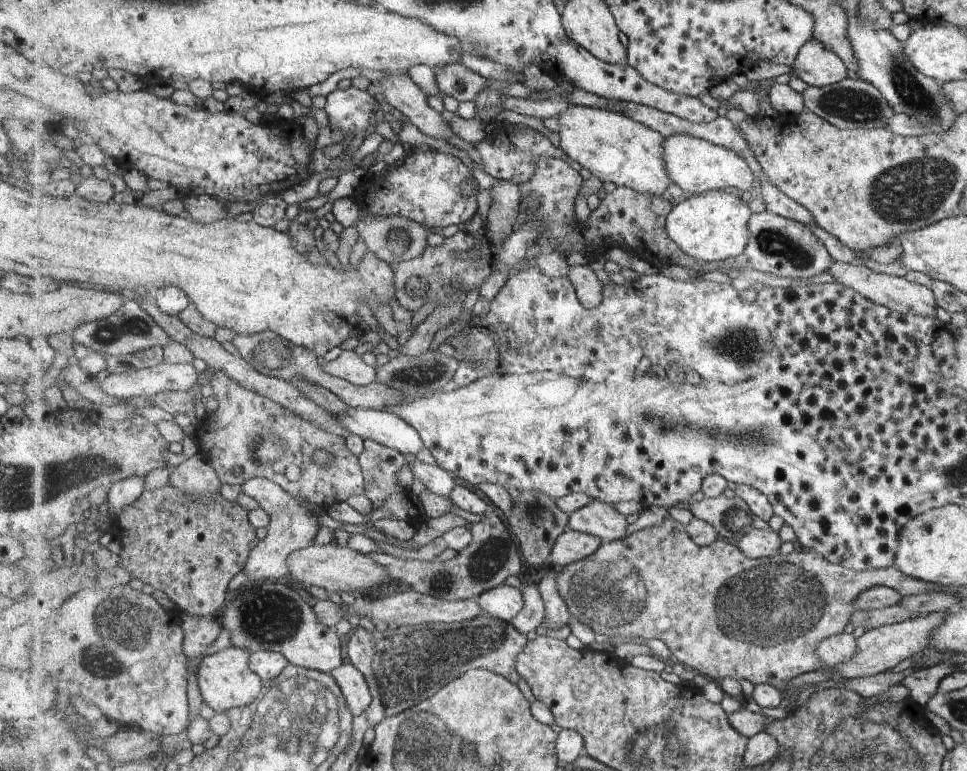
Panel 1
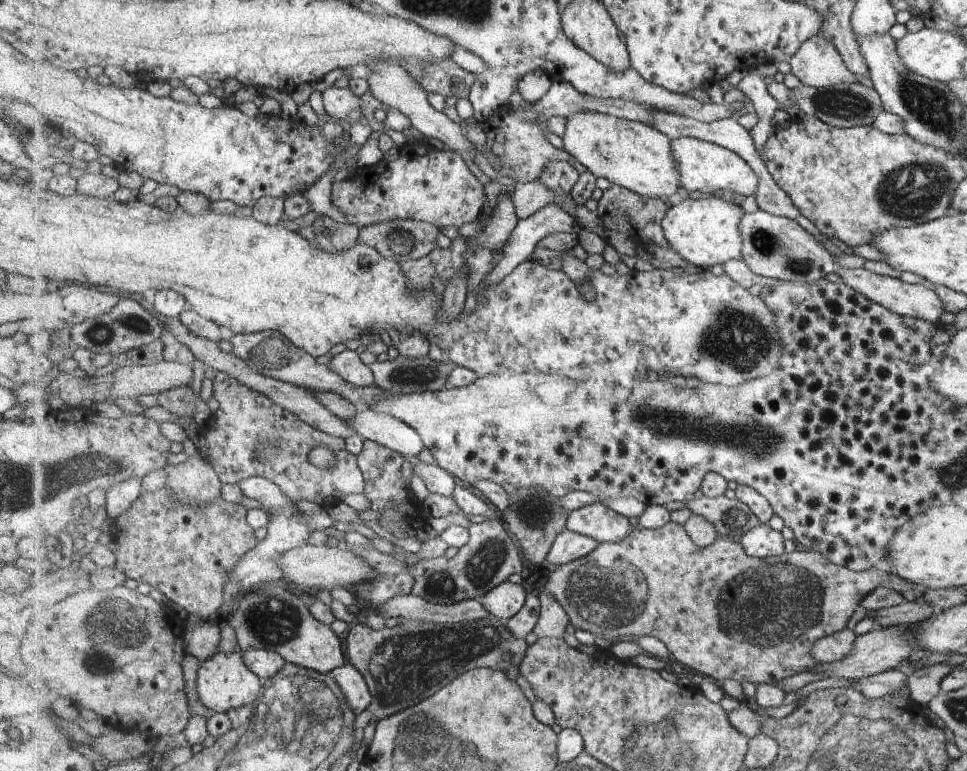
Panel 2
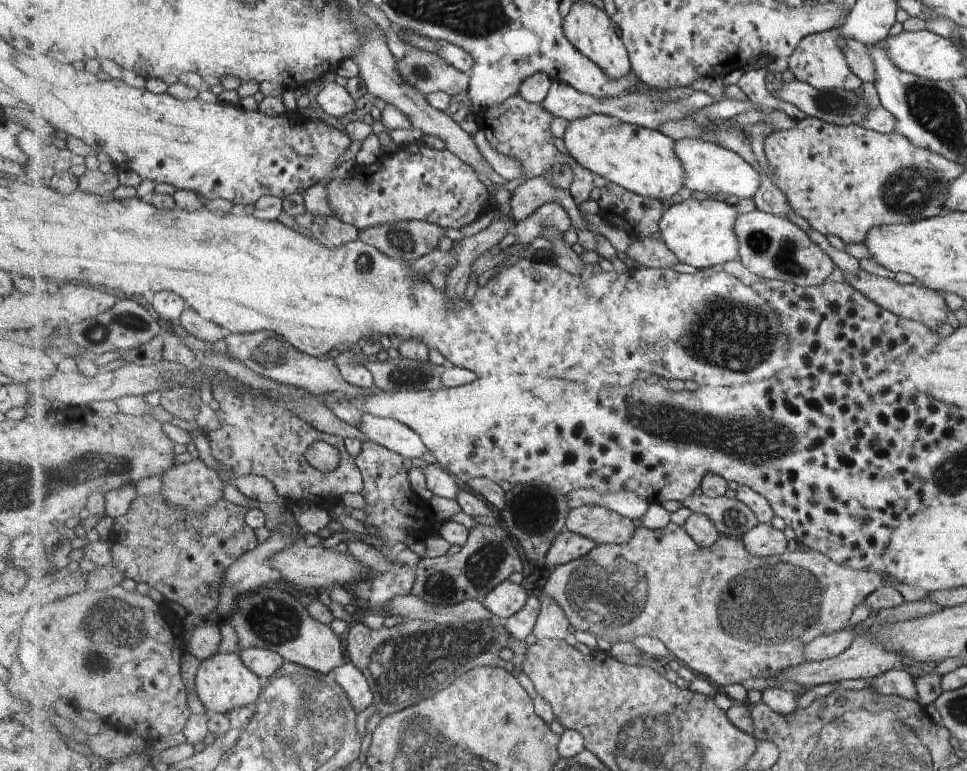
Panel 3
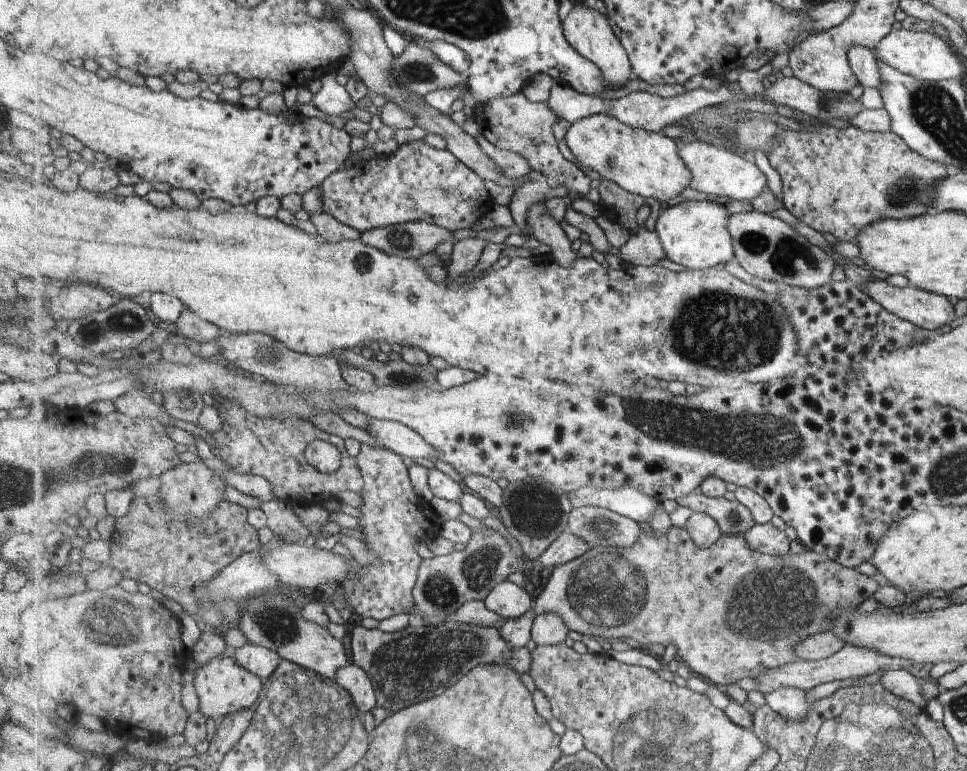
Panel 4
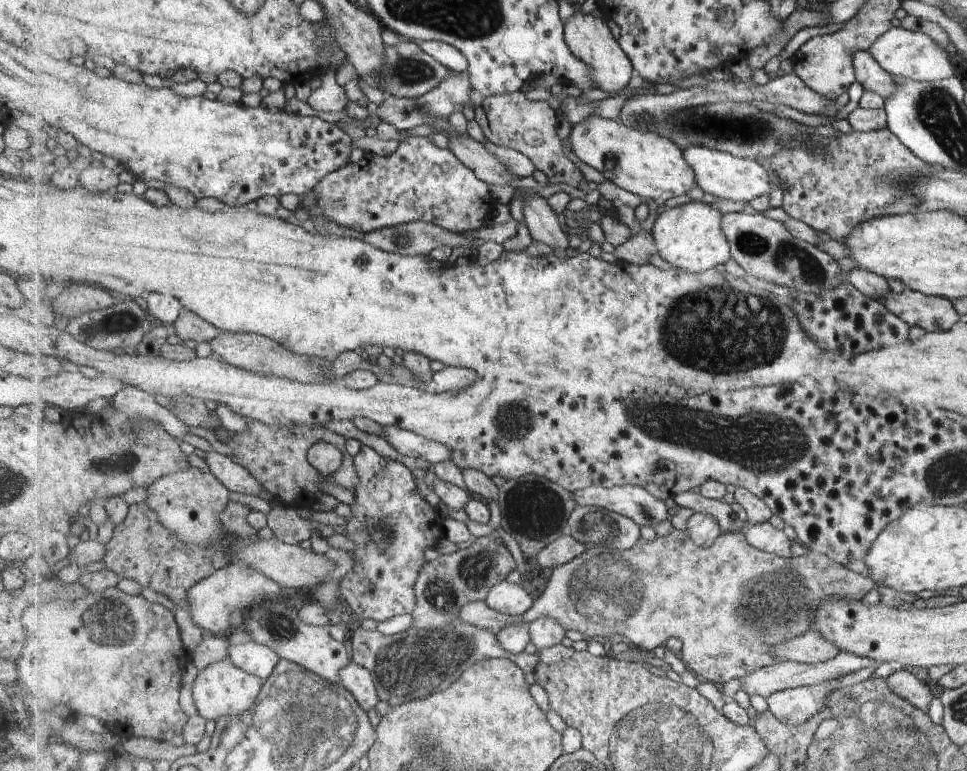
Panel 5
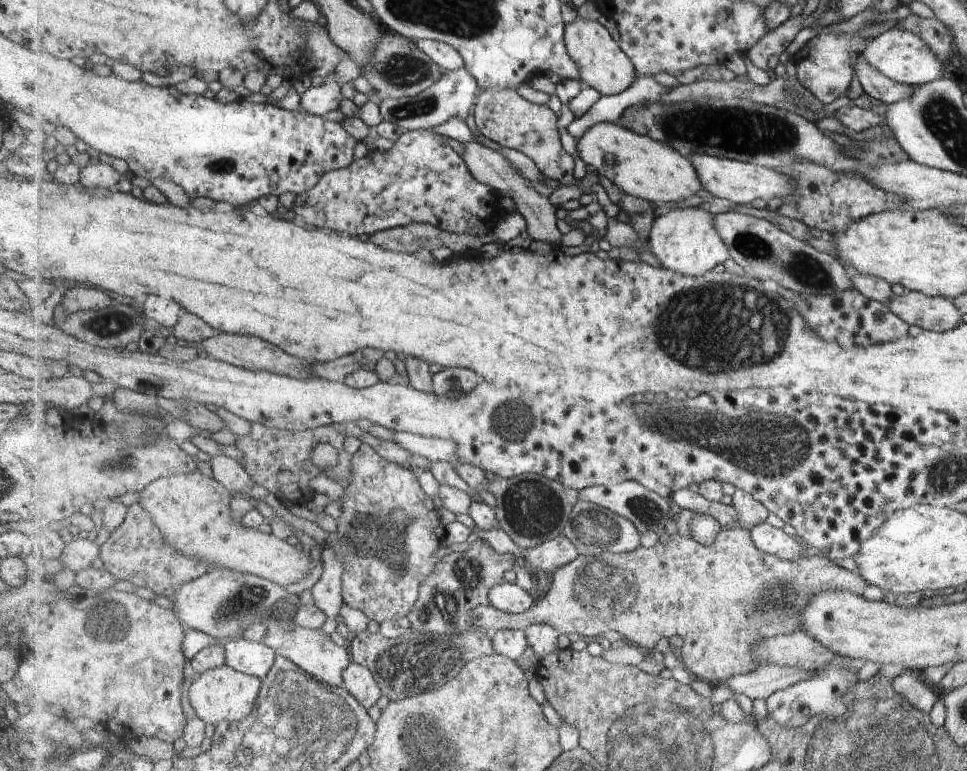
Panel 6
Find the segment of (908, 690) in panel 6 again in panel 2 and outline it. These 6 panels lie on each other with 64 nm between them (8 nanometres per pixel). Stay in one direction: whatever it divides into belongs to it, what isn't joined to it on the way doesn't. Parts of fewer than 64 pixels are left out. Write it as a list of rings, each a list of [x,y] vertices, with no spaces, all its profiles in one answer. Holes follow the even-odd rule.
[[[889,669],[885,672],[876,674],[875,676],[869,677],[868,679],[864,679],[862,682],[854,681],[851,684],[851,687],[855,690],[862,692],[869,699],[878,699],[883,700],[885,696],[896,696],[897,692],[899,692],[906,684],[907,675],[904,673],[900,673],[895,669]]]

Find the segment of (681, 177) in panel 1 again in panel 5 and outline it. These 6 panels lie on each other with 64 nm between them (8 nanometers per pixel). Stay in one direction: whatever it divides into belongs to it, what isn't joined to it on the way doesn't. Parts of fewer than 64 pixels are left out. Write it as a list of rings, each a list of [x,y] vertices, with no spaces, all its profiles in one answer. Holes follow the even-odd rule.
[[[689,145],[683,151],[686,161],[696,172],[698,186],[710,198],[742,200],[751,204],[754,198],[771,194],[771,174],[757,161],[705,145]]]

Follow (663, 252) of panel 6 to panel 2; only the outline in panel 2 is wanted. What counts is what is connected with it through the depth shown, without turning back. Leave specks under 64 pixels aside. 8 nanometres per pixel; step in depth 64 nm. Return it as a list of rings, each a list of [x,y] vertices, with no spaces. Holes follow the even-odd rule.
[[[728,194],[724,197],[708,195],[699,199],[686,198],[668,210],[663,219],[664,233],[671,248],[687,262],[700,271],[709,270],[715,264],[724,265],[727,261],[742,258],[744,235],[740,226],[745,215],[743,208],[730,200]]]

